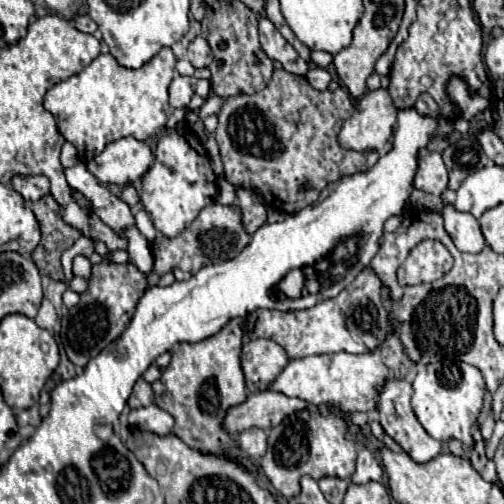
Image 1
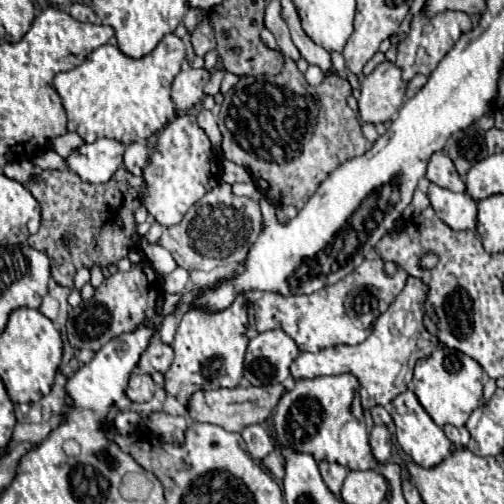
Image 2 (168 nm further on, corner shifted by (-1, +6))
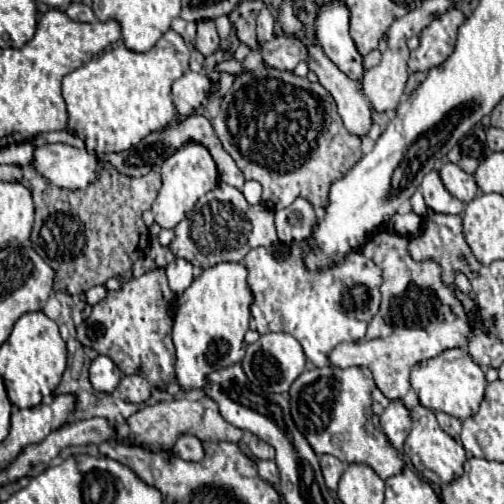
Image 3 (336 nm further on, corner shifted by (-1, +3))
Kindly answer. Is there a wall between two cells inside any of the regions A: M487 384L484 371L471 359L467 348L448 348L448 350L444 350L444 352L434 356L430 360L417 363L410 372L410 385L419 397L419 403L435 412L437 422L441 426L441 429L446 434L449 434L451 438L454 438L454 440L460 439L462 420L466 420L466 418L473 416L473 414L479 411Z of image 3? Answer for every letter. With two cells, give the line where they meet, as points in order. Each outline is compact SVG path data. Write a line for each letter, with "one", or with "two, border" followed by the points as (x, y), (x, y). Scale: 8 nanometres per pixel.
A: two, border (435, 412), (442, 411), (448, 413), (461, 421)

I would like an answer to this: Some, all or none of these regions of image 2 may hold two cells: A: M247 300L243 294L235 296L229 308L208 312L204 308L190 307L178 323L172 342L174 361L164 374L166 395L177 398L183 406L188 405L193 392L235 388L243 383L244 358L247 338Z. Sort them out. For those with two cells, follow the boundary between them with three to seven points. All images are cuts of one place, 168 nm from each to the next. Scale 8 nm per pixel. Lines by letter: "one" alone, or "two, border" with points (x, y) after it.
A: one

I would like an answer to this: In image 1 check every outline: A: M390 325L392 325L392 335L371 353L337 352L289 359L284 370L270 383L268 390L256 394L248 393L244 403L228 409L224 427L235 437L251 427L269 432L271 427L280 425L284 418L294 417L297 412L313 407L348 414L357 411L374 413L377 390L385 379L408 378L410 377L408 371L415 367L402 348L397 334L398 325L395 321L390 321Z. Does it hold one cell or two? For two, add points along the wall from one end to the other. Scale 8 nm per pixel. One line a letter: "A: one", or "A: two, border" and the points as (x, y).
A: two, border (268, 388), (288, 396), (303, 398), (313, 406)

